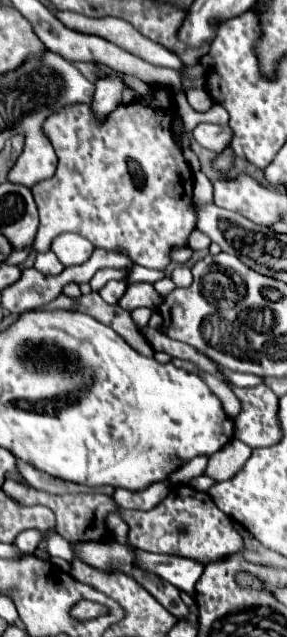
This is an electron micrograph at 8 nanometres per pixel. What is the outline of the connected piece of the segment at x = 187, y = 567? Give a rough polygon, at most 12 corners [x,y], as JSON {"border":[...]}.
{"border":[[137,549],[137,565],[195,599],[205,565]]}

